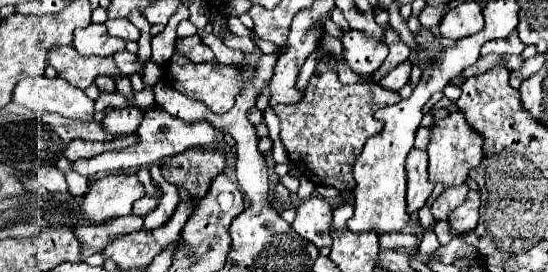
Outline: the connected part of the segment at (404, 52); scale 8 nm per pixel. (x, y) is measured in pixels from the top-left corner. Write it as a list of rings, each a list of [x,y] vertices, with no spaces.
[[[387,26],[385,40],[387,40],[387,46],[389,46],[389,54],[387,54],[385,62],[381,64],[381,68],[375,74],[371,74],[371,80],[375,80],[375,82],[379,82],[387,72],[391,72],[399,62],[407,60],[407,56],[411,54],[411,50],[403,44],[403,40],[399,38],[399,34],[391,26]]]

